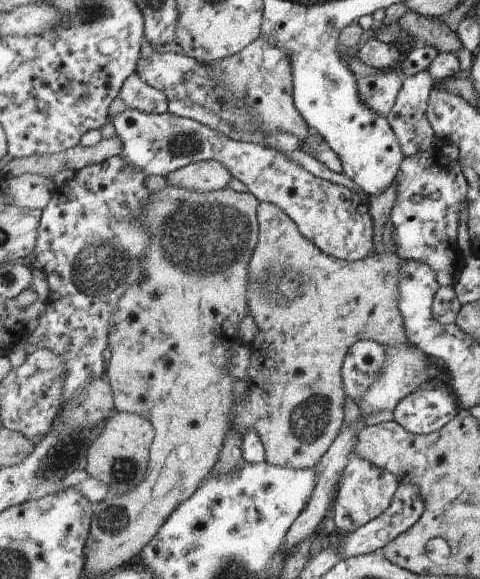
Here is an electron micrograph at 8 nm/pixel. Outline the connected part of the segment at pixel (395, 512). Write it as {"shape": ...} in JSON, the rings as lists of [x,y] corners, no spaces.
{"shape":[[[403,484],[397,490],[396,496],[389,509],[386,509],[379,517],[370,521],[367,525],[352,533],[338,533],[327,539],[327,544],[332,544],[340,549],[342,559],[353,556],[372,554],[385,547],[398,535],[411,529],[426,512],[426,501],[422,496],[419,484]]]}

